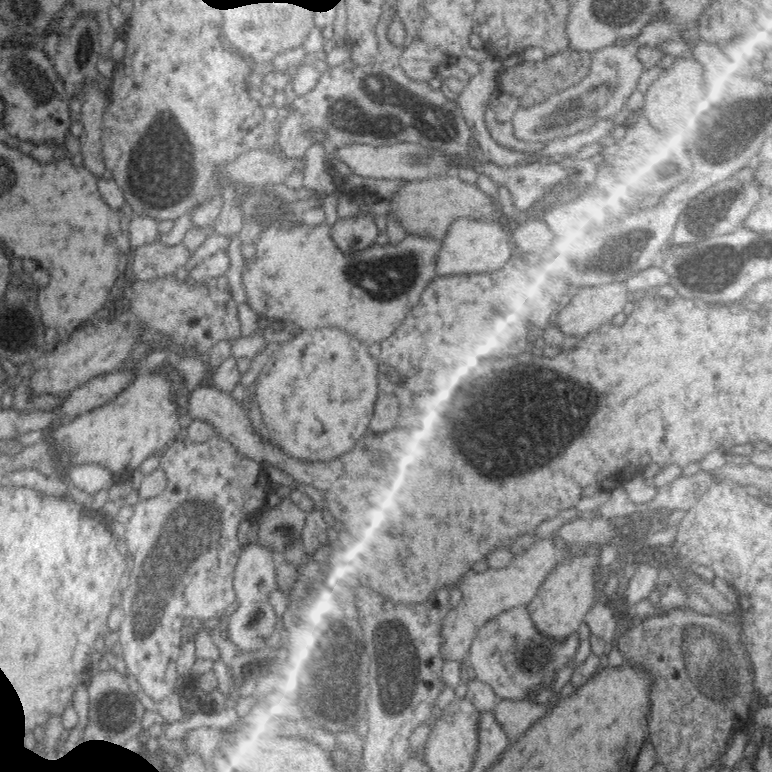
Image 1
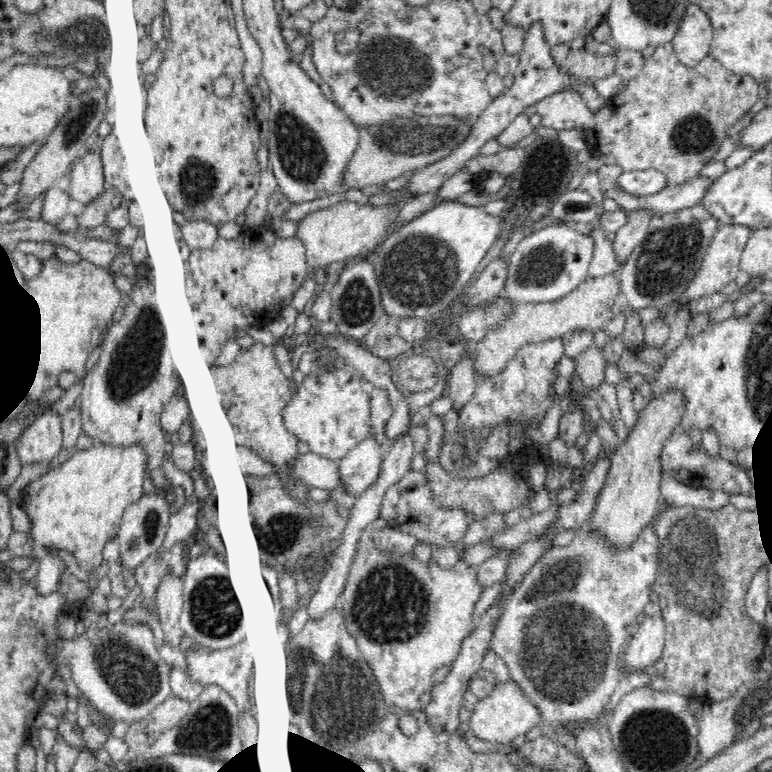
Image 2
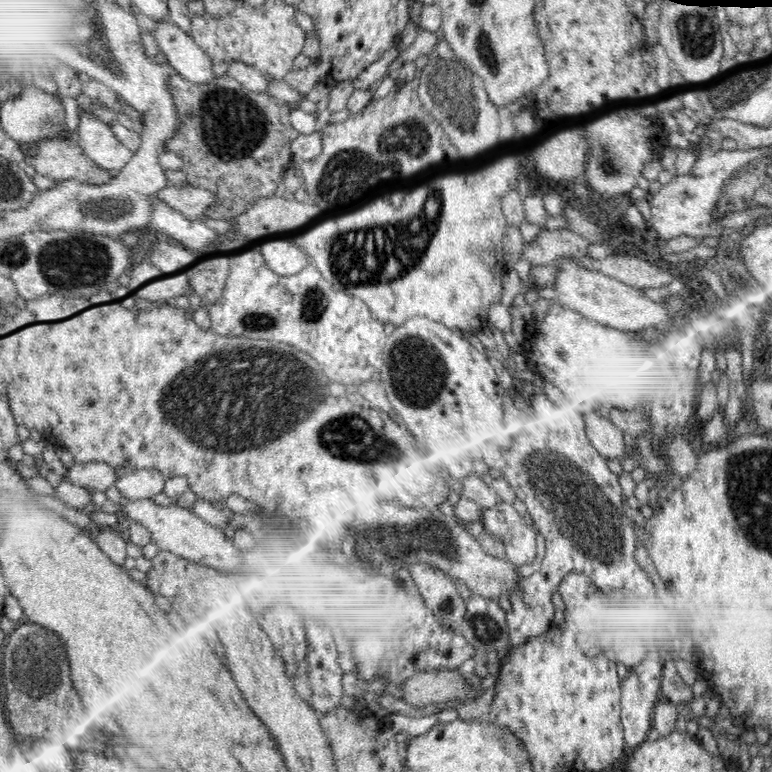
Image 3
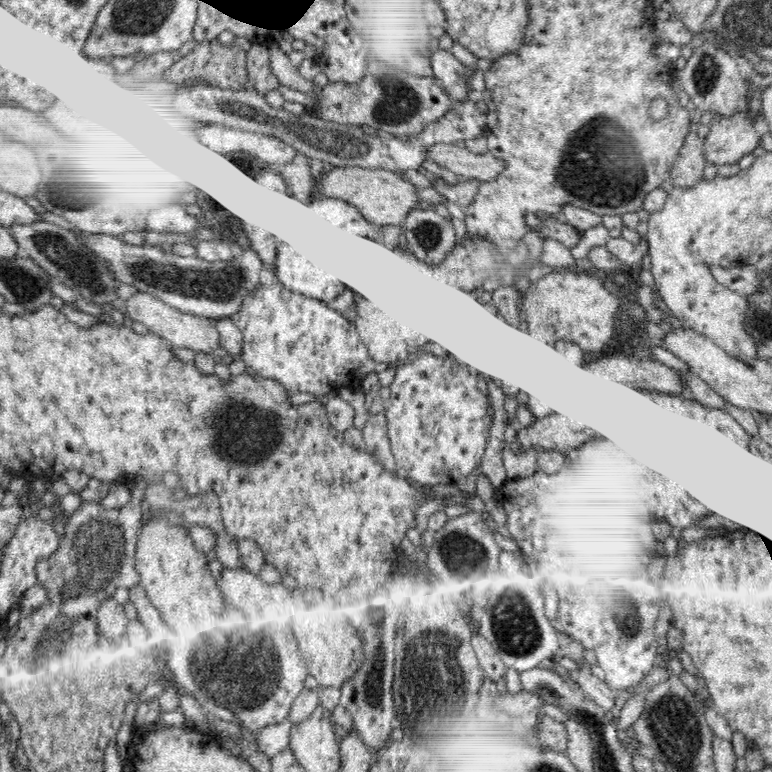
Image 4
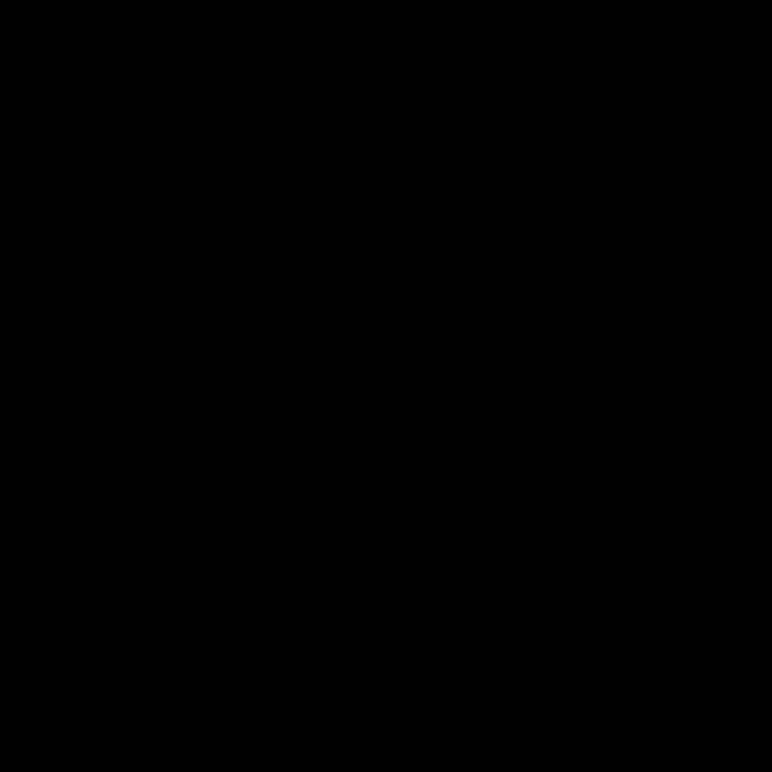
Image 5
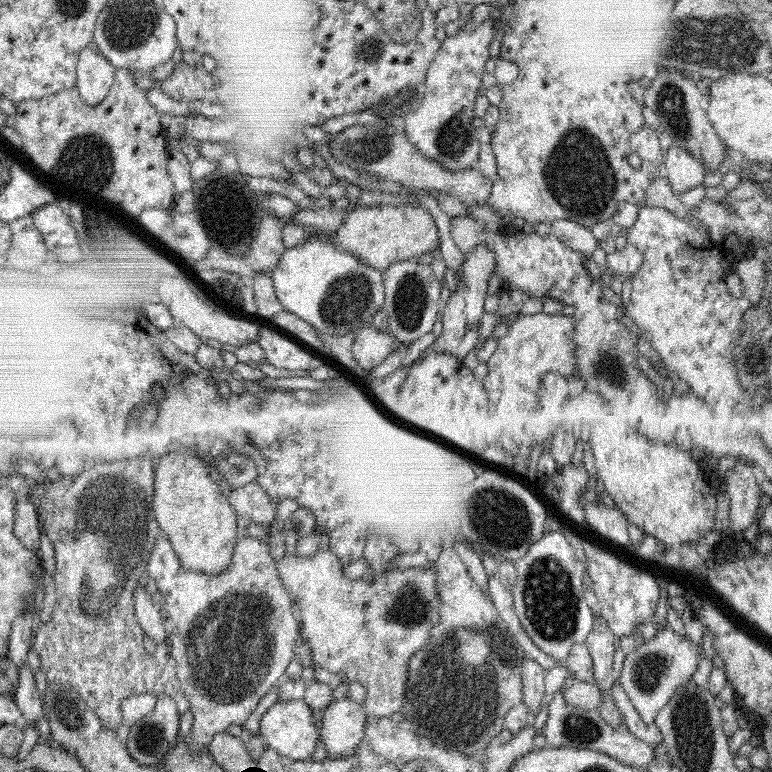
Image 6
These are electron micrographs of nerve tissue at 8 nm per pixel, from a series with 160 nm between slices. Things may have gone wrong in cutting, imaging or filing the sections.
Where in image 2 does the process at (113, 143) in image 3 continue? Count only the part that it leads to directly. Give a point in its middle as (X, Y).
(693, 36)

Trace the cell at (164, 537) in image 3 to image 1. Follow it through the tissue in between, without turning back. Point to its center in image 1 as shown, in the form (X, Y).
(484, 595)

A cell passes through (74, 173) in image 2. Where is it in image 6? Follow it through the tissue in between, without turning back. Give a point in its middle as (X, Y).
(684, 170)

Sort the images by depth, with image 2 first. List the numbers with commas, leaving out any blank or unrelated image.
2, 6, 4, 1, 3

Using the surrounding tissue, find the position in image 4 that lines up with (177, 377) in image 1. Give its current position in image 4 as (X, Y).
(599, 362)

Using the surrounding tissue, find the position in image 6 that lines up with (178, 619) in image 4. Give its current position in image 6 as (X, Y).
(203, 588)

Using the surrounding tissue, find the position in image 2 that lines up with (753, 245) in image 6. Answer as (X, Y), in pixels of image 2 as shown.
(2, 237)

